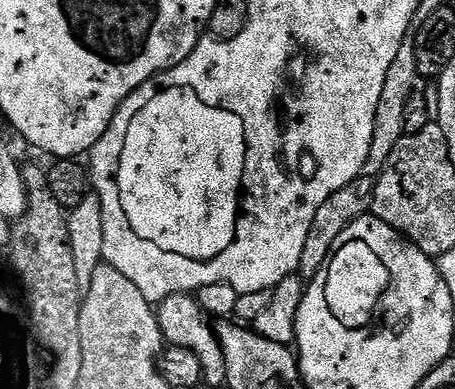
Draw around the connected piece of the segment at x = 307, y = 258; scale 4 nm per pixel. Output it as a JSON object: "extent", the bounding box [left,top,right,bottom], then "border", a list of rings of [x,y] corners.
{"extent":[299,37,419,276],"border":[[[406,37],[401,43],[395,61],[391,61],[391,69],[387,69],[387,81],[383,81],[379,109],[375,109],[375,133],[371,137],[371,153],[367,157],[364,173],[354,183],[348,183],[343,189],[339,189],[339,193],[331,193],[331,197],[327,197],[327,201],[323,201],[323,205],[319,205],[319,211],[310,223],[307,239],[301,242],[303,253],[299,271],[302,276],[317,275],[321,266],[327,261],[339,233],[343,233],[343,229],[347,229],[347,225],[370,214],[373,205],[374,177],[381,174],[381,170],[385,168],[387,157],[391,157],[395,145],[399,145],[399,141],[405,135],[403,117],[407,113],[407,101],[411,101],[414,91],[418,90],[419,83],[417,82],[419,82],[419,76],[415,61],[415,38]]]}

